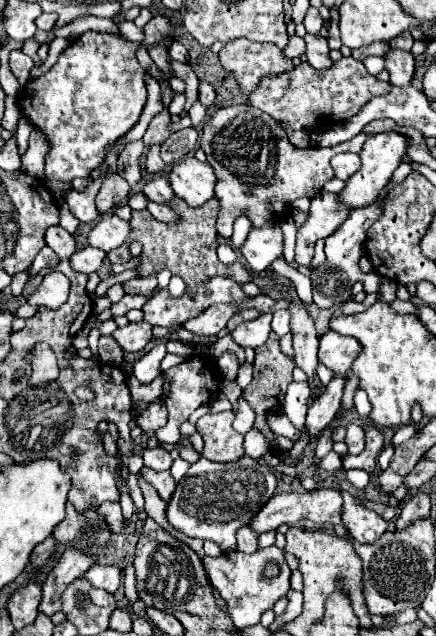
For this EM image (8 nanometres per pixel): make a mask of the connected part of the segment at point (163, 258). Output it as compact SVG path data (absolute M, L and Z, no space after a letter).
M172 198L168 206L178 214L178 222L158 222L148 210L132 212L130 218L130 234L126 242L138 240L142 242L142 264L140 272L142 276L158 274L164 268L170 268L172 274L180 276L188 286L196 286L196 282L206 282L208 278L214 278L216 274L234 278L238 284L252 282L252 272L238 260L234 264L222 264L216 256L218 246L218 232L216 232L216 214L218 214L218 202L216 198L208 200L200 208L190 208L186 202L180 202L180 198Z

